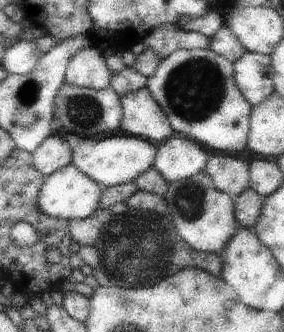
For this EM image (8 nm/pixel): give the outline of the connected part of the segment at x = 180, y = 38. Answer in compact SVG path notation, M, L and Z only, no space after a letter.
M173 23L156 26L141 40L145 46L152 48L162 60L179 49L207 49L209 46L209 38L202 33L179 29Z

